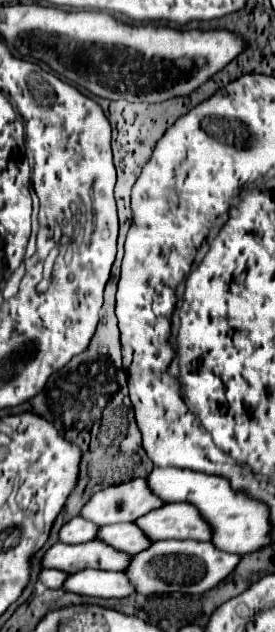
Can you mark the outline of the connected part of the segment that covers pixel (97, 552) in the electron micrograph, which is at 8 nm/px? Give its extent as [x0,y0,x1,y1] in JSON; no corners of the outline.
[44,542,132,574]

